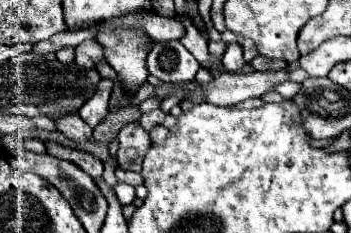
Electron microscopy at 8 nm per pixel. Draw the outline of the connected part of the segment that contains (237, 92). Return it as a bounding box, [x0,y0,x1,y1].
[200,72,288,106]

